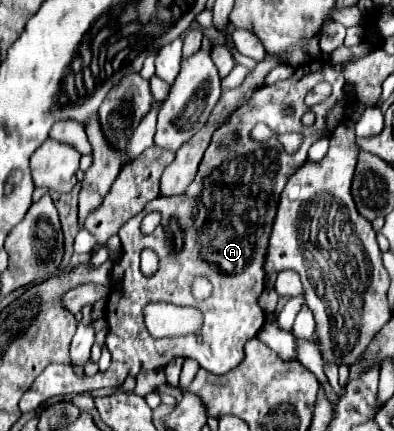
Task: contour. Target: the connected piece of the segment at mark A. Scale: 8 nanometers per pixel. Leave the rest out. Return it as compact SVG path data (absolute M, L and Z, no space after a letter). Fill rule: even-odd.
M310 60L304 62L300 68L300 74L292 74L288 80L280 80L272 86L264 86L258 88L256 94L250 98L250 104L240 106L238 110L234 110L228 120L214 132L212 142L200 162L198 174L192 180L192 184L188 186L188 190L180 196L158 196L156 200L148 202L148 206L144 208L142 214L136 214L134 218L130 218L118 232L120 240L122 240L122 258L120 262L114 264L112 270L112 290L108 296L108 304L106 304L106 322L108 322L108 336L106 336L106 348L112 354L112 364L106 372L98 372L96 376L78 376L74 373L71 365L52 363L44 368L44 372L36 378L36 382L24 392L22 400L20 400L20 410L22 412L34 412L44 400L52 398L52 396L66 396L66 394L84 394L90 390L98 390L98 388L106 388L106 386L120 386L126 376L136 376L140 370L160 370L164 368L172 358L194 358L200 362L202 368L214 372L214 374L226 374L230 372L234 366L238 366L244 358L244 344L248 338L256 336L258 330L264 326L264 310L258 304L260 294L264 292L264 284L266 284L266 270L264 270L264 254L268 252L268 238L272 234L272 222L276 218L276 202L280 200L280 194L288 182L288 178L306 162L308 158L308 148L312 146L314 140L318 140L318 136L322 134L322 130L326 132L326 114L330 110L330 106L340 100L348 112L350 102L346 104L346 94L344 94L344 74L342 74L342 64L322 64L322 60ZM322 80L328 80L332 84L332 94L328 100L324 100L322 104L314 106L316 108L316 122L314 126L302 126L300 118L302 114L308 110L308 106L304 104L304 96ZM284 106L294 106L294 116L280 116L280 108ZM264 122L270 128L274 128L276 136L284 134L284 132L296 132L302 136L302 144L294 154L288 154L284 150L284 146L278 142L278 138L270 138L270 144L264 142L256 142L250 138L250 130L258 124ZM230 130L240 130L240 140L234 144L234 148L228 150L218 150L218 142L224 134L228 134ZM158 210L162 214L162 222L160 226L150 234L144 236L140 232L140 220ZM144 248L150 248L158 254L160 258L160 268L154 276L144 276L140 270L140 252ZM202 276L208 278L214 286L212 294L206 300L194 300L192 296L192 284L194 280ZM154 302L172 302L178 306L196 306L204 312L204 326L202 326L202 340L198 342L194 336L180 336L180 338L152 338L146 324L144 324L144 306L154 304Z

